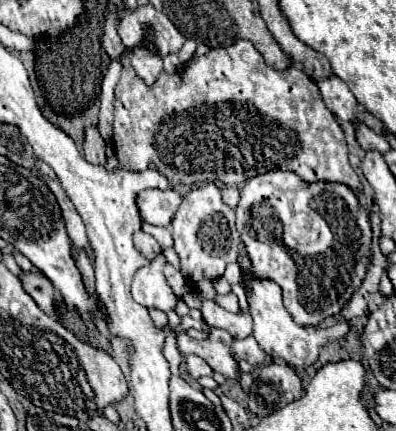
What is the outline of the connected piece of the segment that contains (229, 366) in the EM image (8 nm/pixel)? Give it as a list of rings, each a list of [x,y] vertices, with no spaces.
[[[212,329],[210,337],[206,341],[196,341],[188,337],[186,333],[176,335],[176,345],[182,355],[198,355],[202,357],[214,371],[222,373],[224,377],[238,377],[240,369],[234,361],[230,349],[232,349],[232,335],[224,329]]]

